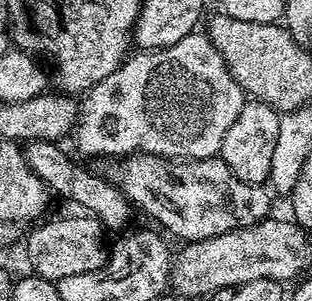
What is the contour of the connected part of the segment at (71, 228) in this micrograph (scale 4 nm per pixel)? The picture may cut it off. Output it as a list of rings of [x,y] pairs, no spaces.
[[[77,214],[69,215],[66,219],[46,218],[37,225],[42,227],[32,228],[34,231],[25,239],[25,255],[33,266],[30,267],[32,274],[40,279],[56,281],[63,277],[75,277],[75,273],[91,273],[109,260],[111,243],[105,240],[107,228],[91,214]]]

